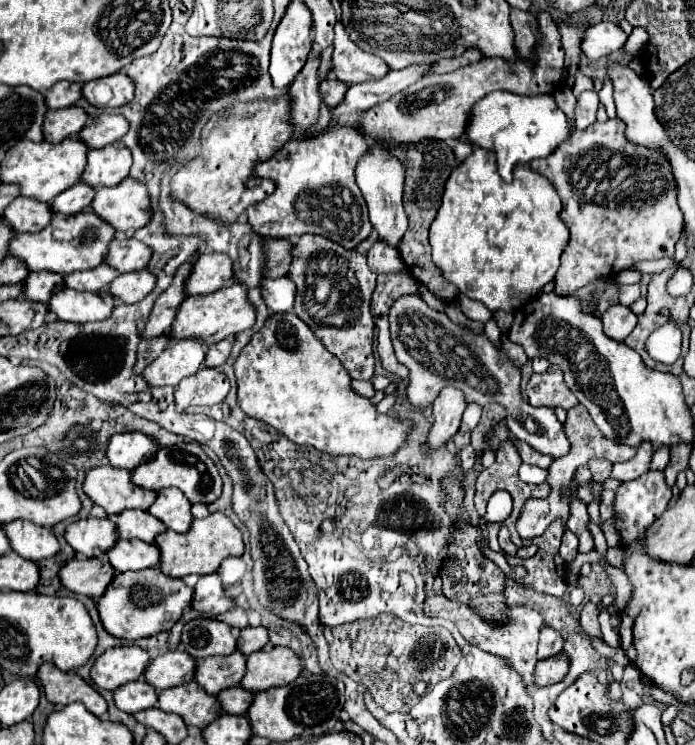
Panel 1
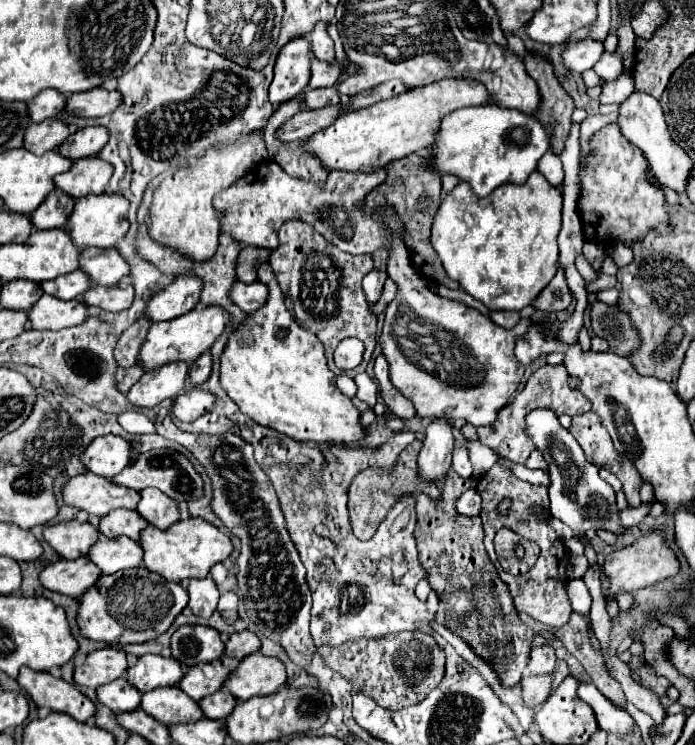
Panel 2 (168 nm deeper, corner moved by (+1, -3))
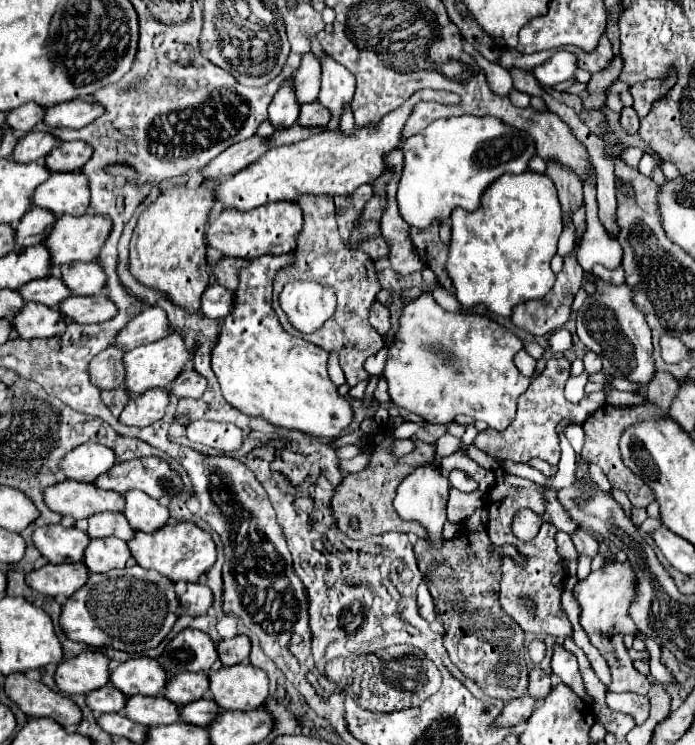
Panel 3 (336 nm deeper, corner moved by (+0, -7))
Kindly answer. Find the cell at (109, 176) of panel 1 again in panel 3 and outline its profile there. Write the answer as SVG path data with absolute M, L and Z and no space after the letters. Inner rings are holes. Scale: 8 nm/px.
M52 173L32 195L32 205L52 211L54 215L84 215L90 205L86 177L76 173Z

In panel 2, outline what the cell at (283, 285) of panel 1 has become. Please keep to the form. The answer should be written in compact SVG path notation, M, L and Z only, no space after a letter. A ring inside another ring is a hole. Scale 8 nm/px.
M261 281L251 283L251 285L235 283L233 285L233 291L231 291L231 299L245 313L255 313L257 309L261 309L267 303L267 297L269 297L269 291L267 291L267 287Z

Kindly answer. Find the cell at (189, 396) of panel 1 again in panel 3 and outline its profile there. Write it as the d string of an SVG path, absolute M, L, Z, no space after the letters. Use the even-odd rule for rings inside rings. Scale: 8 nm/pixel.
M192 421L186 427L186 437L192 443L202 443L220 451L222 455L232 455L242 447L242 433L234 425L220 425L214 421Z

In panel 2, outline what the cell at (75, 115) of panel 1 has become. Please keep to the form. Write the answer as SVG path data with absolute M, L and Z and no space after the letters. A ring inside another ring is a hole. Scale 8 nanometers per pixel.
M45 119L31 123L25 131L25 147L37 155L57 149L69 137L69 125L61 119Z

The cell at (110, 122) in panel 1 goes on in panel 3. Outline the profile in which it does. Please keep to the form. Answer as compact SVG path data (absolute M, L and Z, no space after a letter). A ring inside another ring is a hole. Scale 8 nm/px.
M70 141L70 143L58 143L48 155L46 155L46 167L52 173L74 173L84 167L84 163L90 159L92 149L86 143Z

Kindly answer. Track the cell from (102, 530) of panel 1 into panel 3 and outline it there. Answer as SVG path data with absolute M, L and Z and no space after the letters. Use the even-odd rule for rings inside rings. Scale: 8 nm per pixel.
M44 525L36 527L36 531L32 533L32 541L48 563L74 563L82 561L90 537L76 527Z

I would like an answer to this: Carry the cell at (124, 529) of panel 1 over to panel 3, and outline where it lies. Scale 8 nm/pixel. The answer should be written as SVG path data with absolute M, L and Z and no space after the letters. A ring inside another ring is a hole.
M98 513L88 519L88 537L118 537L122 541L130 541L134 537L134 529L122 519L120 513Z

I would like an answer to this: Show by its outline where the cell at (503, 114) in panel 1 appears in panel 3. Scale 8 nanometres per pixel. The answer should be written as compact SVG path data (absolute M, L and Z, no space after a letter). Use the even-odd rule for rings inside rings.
M444 117L422 133L404 141L404 171L398 185L400 217L426 231L432 223L444 223L456 207L476 209L484 189L504 173L524 173L532 159L534 141L524 131L506 127L494 117Z

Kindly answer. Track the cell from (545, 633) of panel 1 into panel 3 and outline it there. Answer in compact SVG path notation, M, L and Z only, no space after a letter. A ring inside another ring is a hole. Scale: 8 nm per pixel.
M534 667L530 671L530 685L528 685L528 695L534 697L536 701L542 701L550 693L550 677L544 673L540 667Z

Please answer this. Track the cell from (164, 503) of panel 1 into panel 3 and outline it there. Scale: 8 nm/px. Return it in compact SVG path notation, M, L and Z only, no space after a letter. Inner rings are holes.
M132 489L132 491L126 491L124 497L126 497L126 507L122 515L126 517L132 529L150 533L168 523L170 519L168 509L162 503L150 499L146 493Z

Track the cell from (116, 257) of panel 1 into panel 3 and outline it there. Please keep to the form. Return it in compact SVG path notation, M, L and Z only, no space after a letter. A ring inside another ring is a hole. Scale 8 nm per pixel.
M98 261L72 263L70 267L62 267L62 281L64 281L64 285L70 289L72 295L98 295L98 293L102 293L102 289L104 289L106 273L102 271L102 267L98 267Z

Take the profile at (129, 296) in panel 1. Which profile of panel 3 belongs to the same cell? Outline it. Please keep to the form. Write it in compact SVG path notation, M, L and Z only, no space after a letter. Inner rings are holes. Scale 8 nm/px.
M72 295L72 297L66 297L60 303L58 311L66 319L80 323L80 325L104 323L104 321L110 321L118 313L114 303L110 303L110 299L106 299L104 295L92 295L92 297Z

